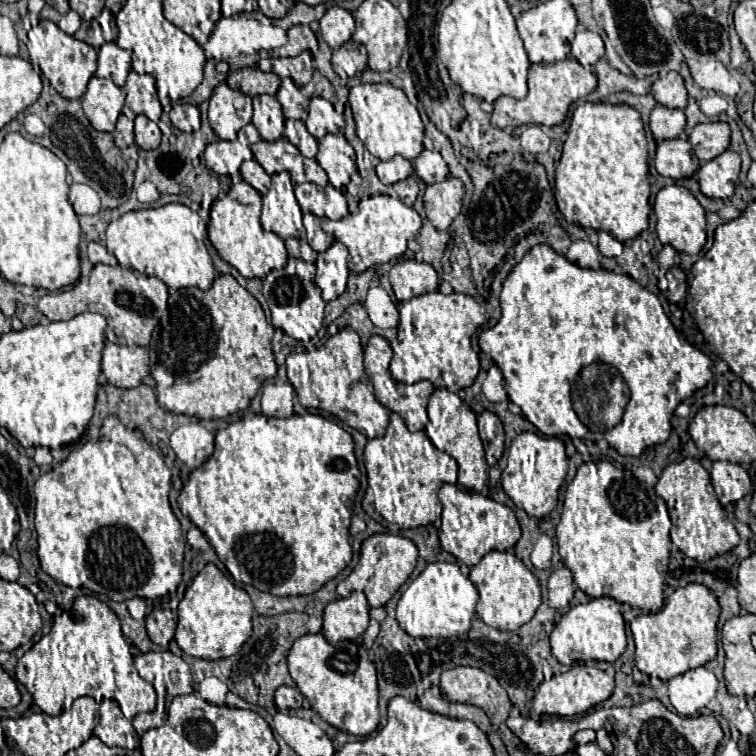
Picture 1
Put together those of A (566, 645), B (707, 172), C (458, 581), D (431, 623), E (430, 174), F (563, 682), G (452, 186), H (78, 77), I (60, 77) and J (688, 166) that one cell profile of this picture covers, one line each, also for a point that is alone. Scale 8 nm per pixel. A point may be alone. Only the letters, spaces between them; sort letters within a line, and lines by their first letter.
A
B
C D
E
F
G
H I
J

